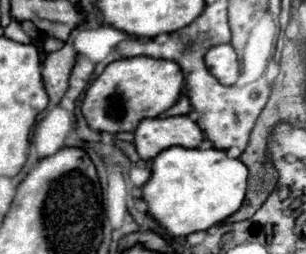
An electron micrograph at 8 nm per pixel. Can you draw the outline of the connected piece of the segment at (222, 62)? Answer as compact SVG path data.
M228 43L208 49L206 67L222 85L234 85L238 81L240 63L238 63L234 47Z

